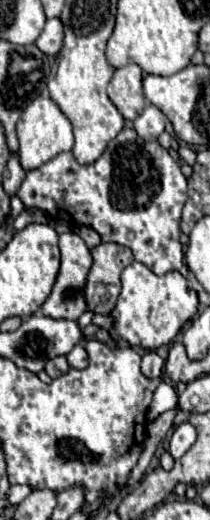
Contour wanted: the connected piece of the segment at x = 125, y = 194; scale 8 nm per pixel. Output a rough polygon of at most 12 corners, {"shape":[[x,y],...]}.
{"shape":[[122,128],[92,164],[28,170],[26,208],[180,270],[186,176]]}

